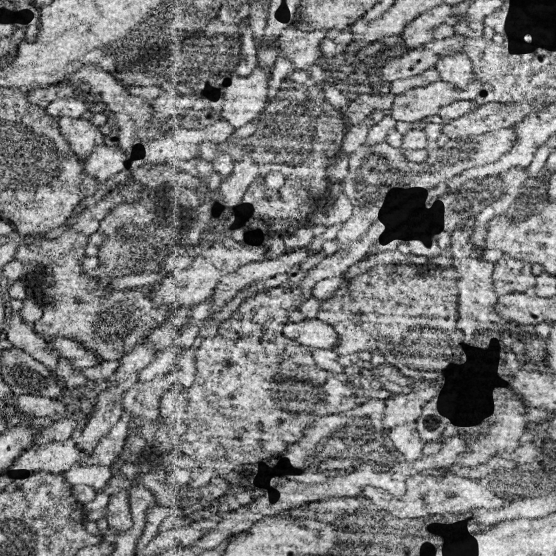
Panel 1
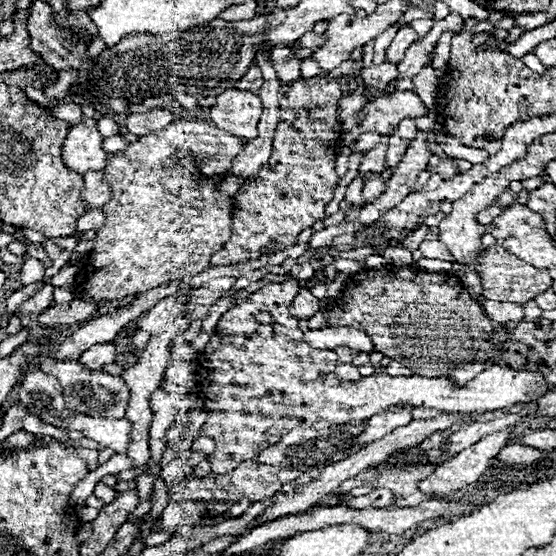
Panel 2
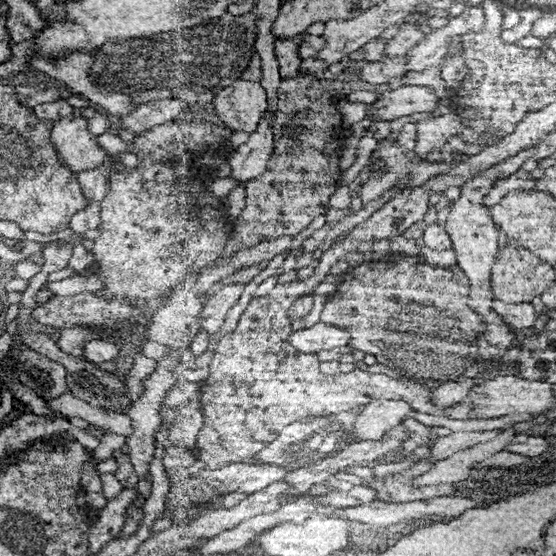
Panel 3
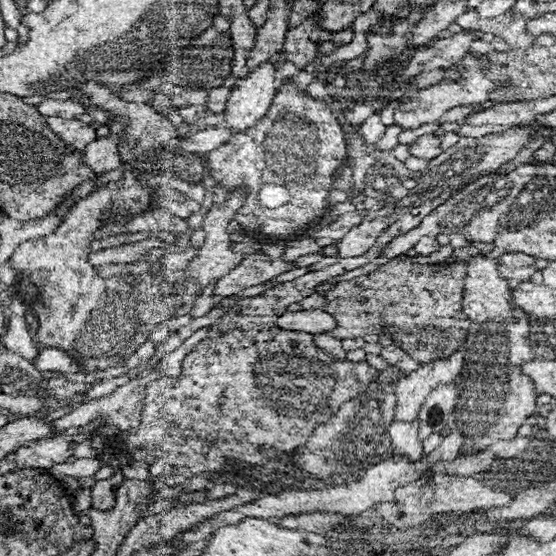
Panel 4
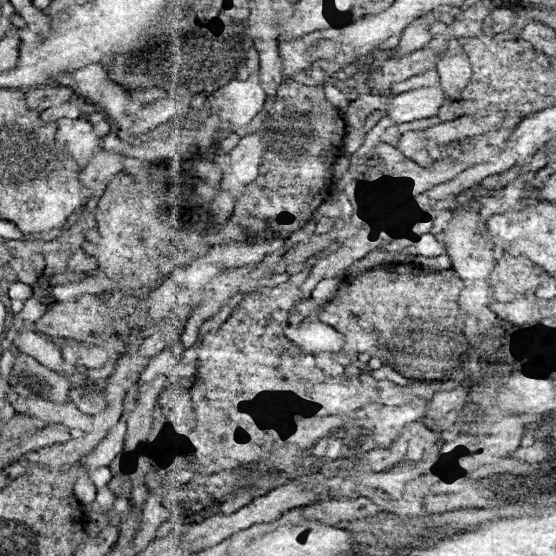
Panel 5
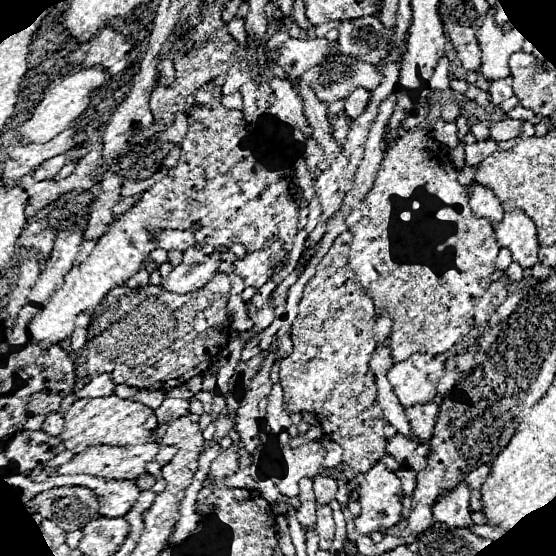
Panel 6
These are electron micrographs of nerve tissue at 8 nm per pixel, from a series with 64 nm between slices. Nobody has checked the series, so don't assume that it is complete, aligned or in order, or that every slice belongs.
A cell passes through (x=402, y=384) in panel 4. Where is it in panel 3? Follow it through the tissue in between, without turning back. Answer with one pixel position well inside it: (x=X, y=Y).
(x=373, y=423)

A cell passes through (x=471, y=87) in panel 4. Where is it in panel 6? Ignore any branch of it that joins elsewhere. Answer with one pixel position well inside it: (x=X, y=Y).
(x=307, y=457)

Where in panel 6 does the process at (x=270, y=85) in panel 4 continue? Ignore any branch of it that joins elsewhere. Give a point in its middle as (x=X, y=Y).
(x=414, y=382)

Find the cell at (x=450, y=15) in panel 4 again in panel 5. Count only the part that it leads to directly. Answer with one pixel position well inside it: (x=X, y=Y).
(x=416, y=37)

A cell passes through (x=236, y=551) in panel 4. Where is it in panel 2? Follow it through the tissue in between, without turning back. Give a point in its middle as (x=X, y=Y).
(x=312, y=553)

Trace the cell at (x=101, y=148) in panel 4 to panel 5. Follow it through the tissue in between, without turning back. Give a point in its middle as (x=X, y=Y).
(x=106, y=166)

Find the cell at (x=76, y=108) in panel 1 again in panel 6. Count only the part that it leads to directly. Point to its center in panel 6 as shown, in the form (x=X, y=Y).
(x=548, y=256)

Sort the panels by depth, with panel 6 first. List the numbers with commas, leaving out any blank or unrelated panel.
6, 2, 3, 5, 1, 4

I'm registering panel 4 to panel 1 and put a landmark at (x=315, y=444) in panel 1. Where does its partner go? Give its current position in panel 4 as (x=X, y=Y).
(x=317, y=448)

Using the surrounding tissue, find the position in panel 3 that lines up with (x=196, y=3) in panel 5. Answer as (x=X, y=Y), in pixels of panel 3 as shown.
(x=200, y=2)

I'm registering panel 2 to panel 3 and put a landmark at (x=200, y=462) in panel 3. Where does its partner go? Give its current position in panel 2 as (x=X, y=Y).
(x=202, y=464)

